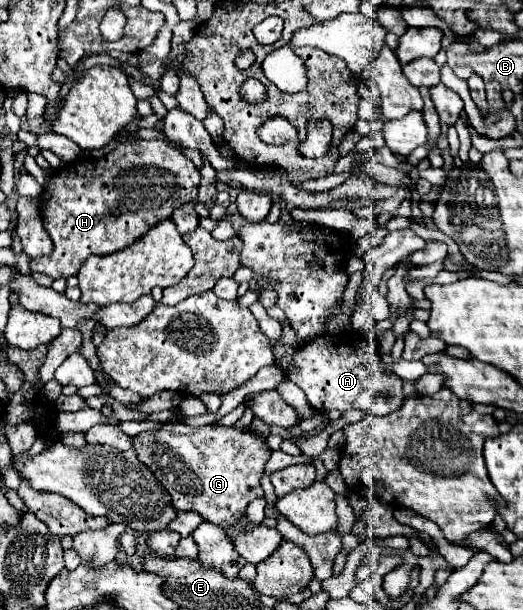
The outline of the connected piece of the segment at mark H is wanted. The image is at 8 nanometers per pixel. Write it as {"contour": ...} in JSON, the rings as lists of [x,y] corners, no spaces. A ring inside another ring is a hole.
{"contour":[[[164,139],[120,143],[114,151],[108,151],[98,159],[66,163],[62,169],[52,173],[52,181],[40,195],[40,217],[54,243],[54,249],[46,257],[32,259],[30,269],[50,275],[52,279],[68,279],[80,271],[90,255],[110,255],[118,249],[128,247],[128,243],[132,245],[152,225],[162,219],[170,219],[172,213],[184,203],[192,203],[200,217],[208,217],[206,207],[198,203],[198,183],[200,173],[196,165],[182,153],[182,149],[172,147]]]}

